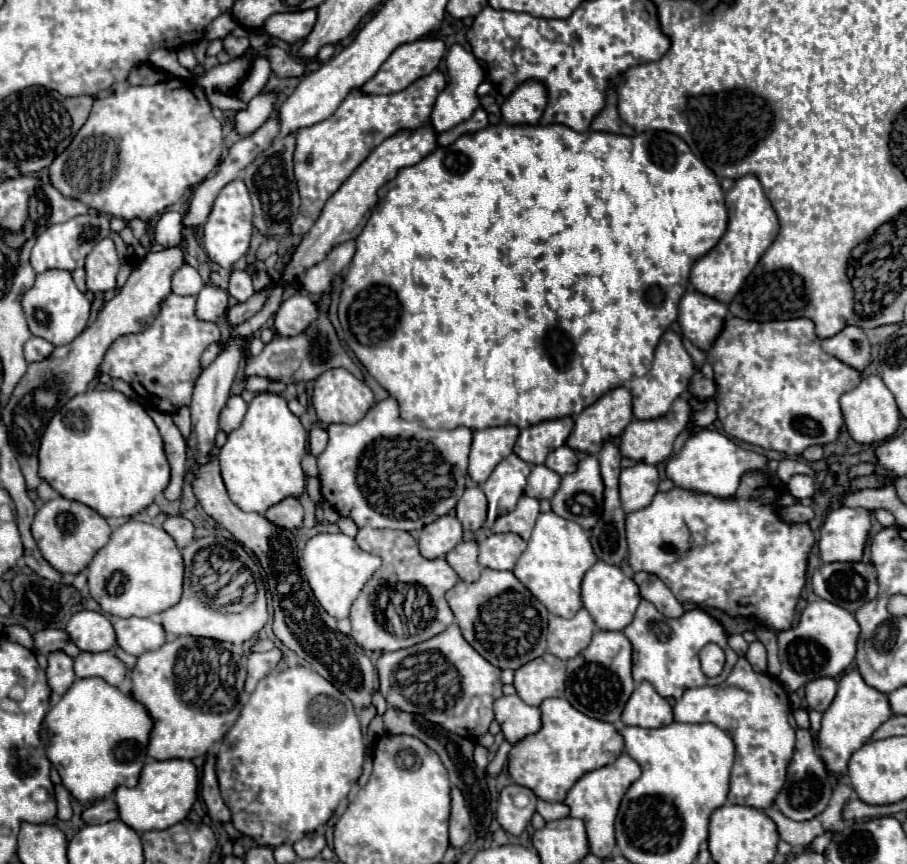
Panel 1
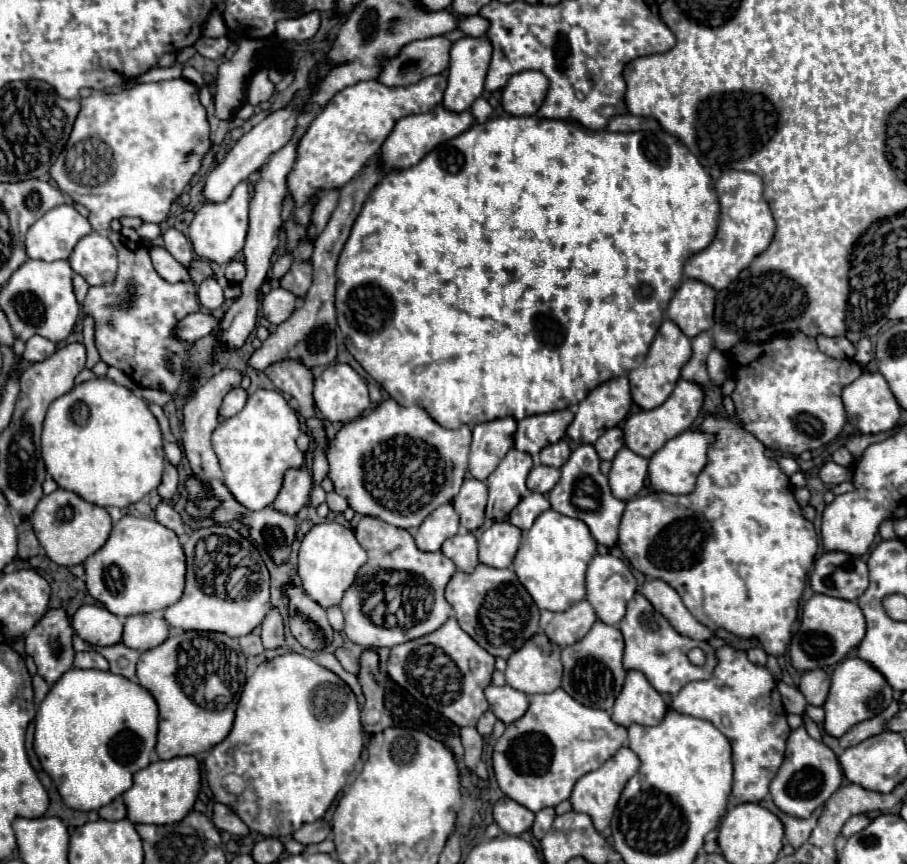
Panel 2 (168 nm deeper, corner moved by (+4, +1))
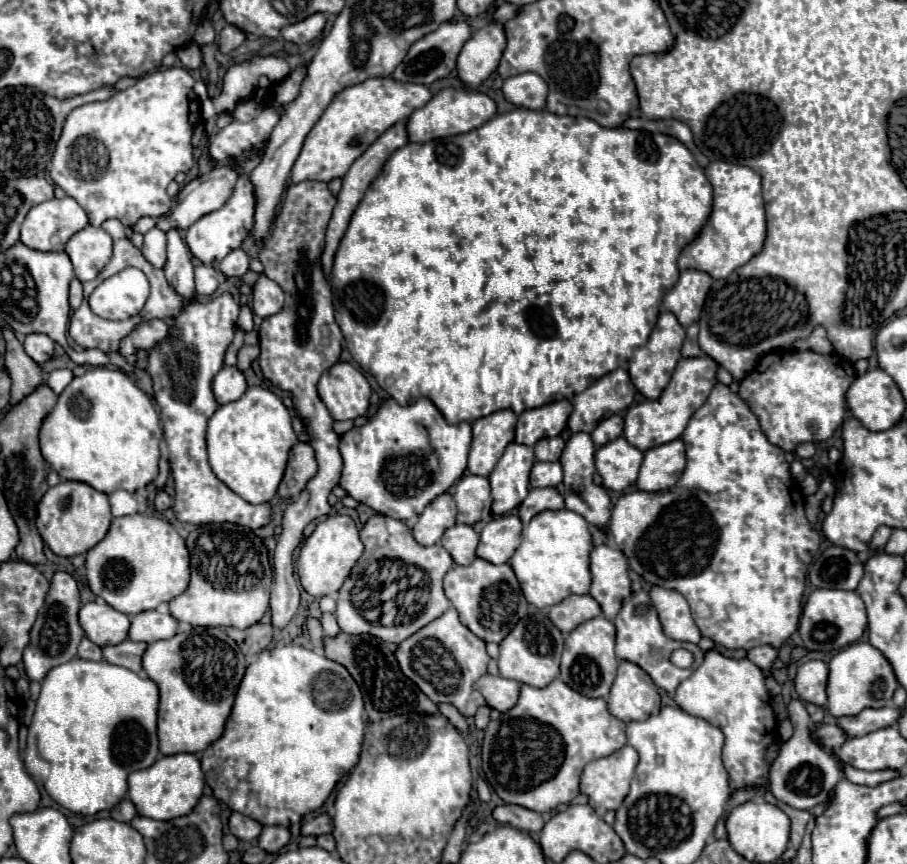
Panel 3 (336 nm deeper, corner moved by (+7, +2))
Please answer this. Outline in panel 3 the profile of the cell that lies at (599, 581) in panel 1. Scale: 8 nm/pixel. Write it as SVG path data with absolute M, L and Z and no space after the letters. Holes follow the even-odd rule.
M598 545L590 553L592 587L590 595L600 603L606 619L614 621L622 607L624 595L630 591L628 561L620 549Z

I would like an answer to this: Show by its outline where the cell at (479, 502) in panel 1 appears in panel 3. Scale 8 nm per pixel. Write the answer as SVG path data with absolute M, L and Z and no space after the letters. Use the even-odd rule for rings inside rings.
M466 473L456 483L456 493L454 493L454 501L458 507L458 523L466 523L466 525L478 523L484 501L488 497L490 497L488 477Z

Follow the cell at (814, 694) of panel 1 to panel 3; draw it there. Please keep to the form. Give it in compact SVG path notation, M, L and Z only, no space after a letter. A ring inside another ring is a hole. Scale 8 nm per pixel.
M812 659L798 667L794 685L802 701L824 707L828 701L826 681L828 681L828 665L824 661Z

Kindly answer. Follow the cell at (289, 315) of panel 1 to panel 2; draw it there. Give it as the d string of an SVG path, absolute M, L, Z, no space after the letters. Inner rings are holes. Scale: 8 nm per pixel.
M273 288L261 300L261 308L263 308L265 318L275 326L285 322L293 314L295 306L297 306L297 296L285 288Z

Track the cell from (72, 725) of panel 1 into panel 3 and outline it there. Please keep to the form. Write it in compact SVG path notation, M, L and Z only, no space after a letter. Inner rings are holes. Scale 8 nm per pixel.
M74 657L74 661L50 669L42 681L36 711L28 727L24 767L32 777L38 777L48 795L68 811L96 815L98 811L112 809L128 791L128 775L150 767L158 757L156 713L158 685L152 679L140 677L126 667L110 665L108 661L82 661Z

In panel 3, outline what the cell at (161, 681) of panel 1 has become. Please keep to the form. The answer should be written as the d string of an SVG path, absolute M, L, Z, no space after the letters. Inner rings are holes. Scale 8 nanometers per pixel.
M194 627L172 639L150 643L142 657L144 671L160 687L158 739L162 755L198 753L214 743L230 715L246 671L244 655L220 627Z

